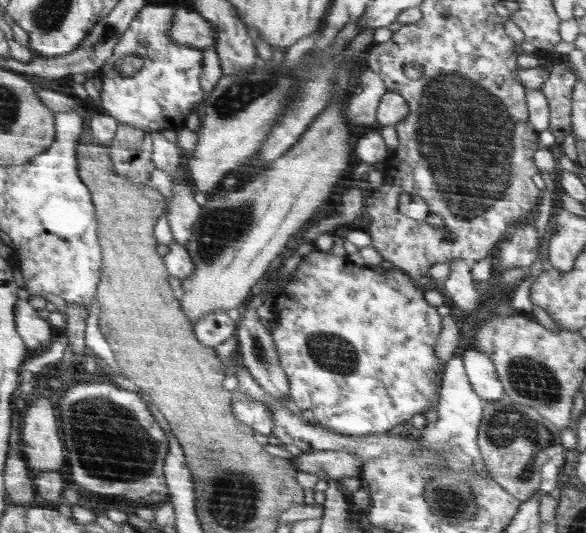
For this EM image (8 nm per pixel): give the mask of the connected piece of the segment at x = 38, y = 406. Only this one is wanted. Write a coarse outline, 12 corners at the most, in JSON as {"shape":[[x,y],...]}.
{"shape":[[48,395],[27,406],[22,452],[31,473],[64,465]]}

